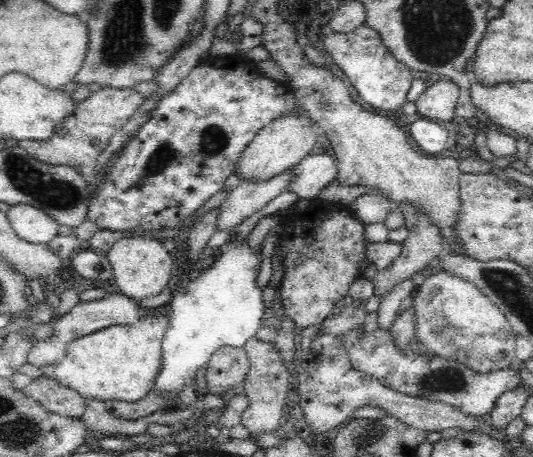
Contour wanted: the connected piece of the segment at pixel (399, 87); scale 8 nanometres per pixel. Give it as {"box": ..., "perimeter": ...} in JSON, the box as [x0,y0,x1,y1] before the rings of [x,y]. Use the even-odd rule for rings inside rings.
{"box":[324,23,417,117],"perimeter":[[[363,23],[348,33],[333,31],[324,39],[324,48],[346,74],[364,102],[372,108],[390,111],[399,117],[401,106],[407,102],[408,92],[417,75],[394,57],[376,30]]]}

